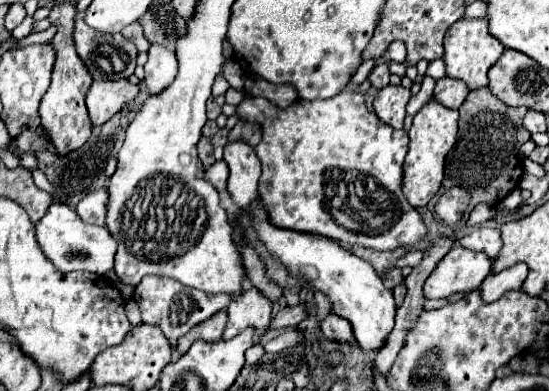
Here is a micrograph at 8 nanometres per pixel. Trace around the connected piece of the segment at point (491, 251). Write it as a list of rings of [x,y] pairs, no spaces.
[[[479,227],[479,229],[473,229],[469,235],[465,235],[461,241],[459,241],[463,247],[471,249],[471,251],[483,251],[489,255],[491,261],[497,259],[501,247],[503,247],[503,241],[501,241],[501,231],[499,229],[493,229],[493,227]]]

